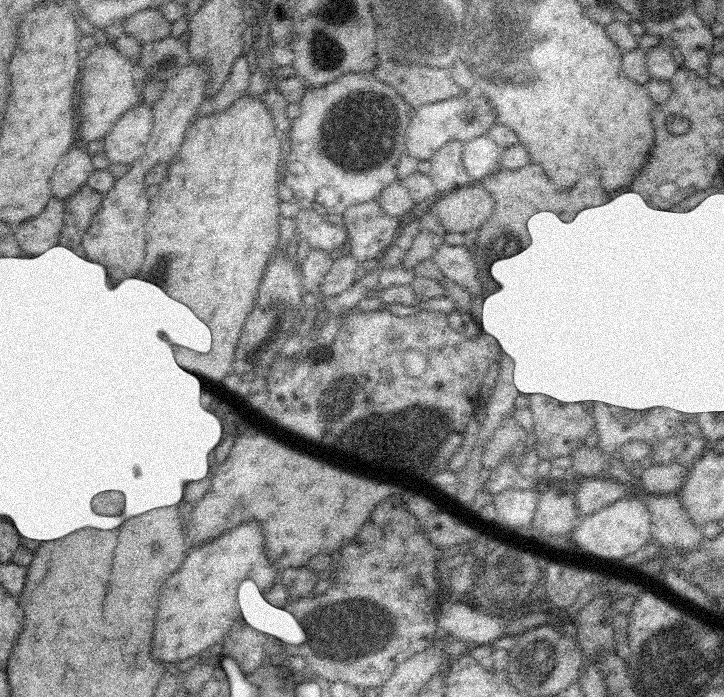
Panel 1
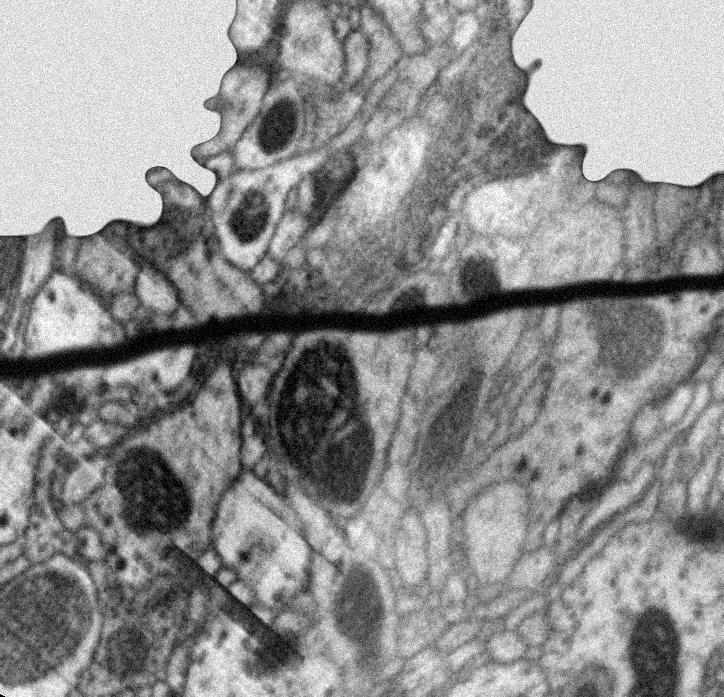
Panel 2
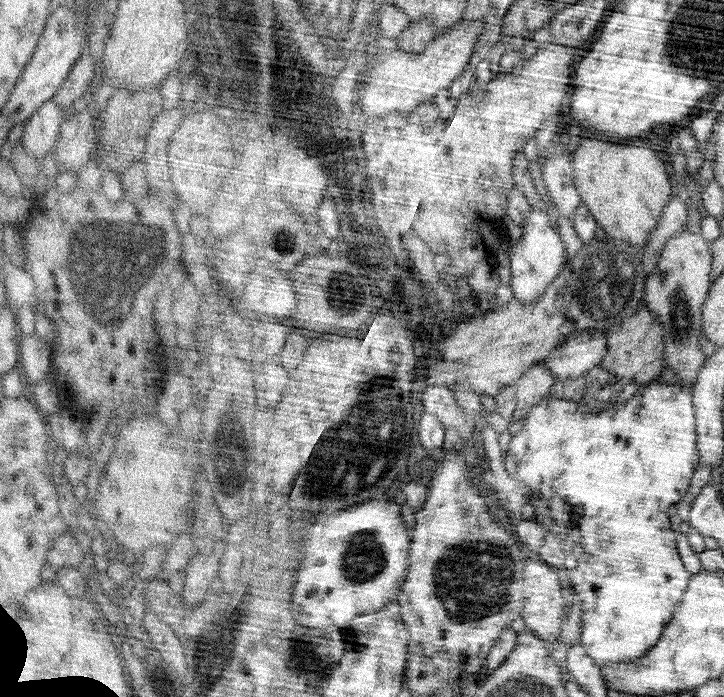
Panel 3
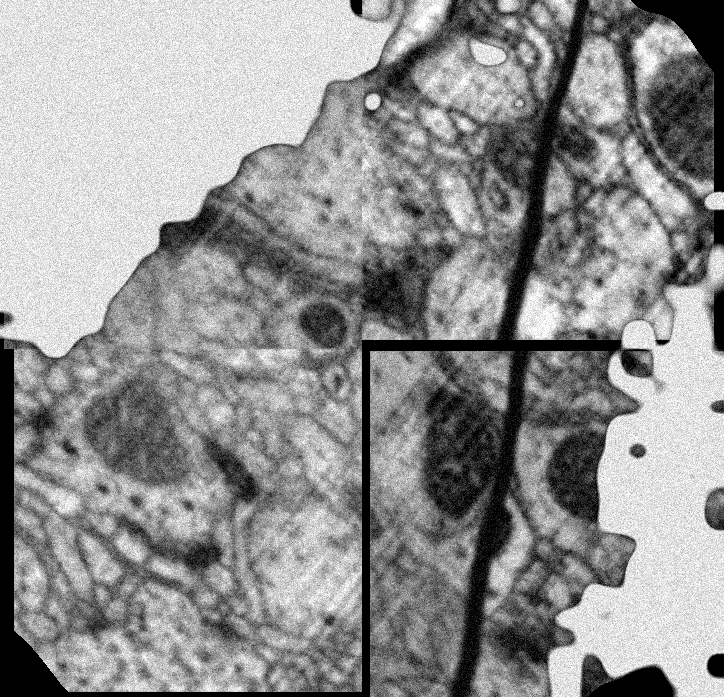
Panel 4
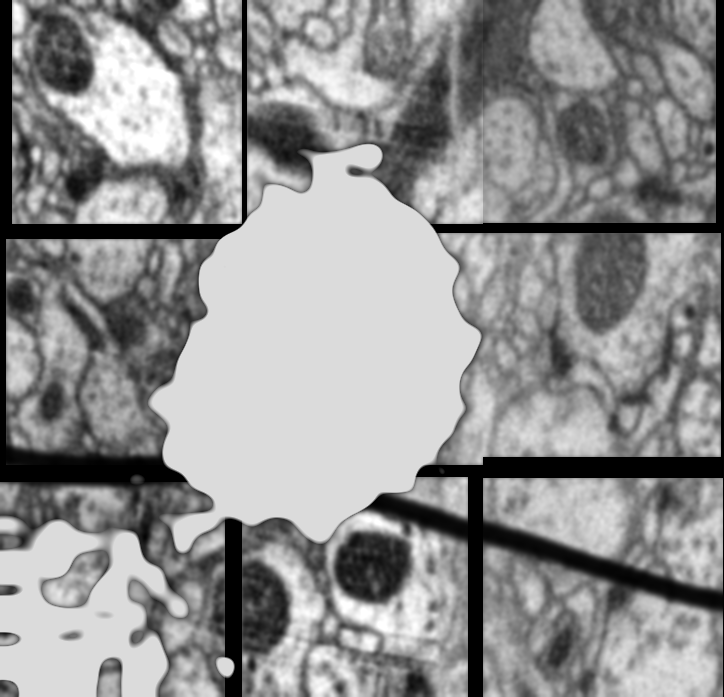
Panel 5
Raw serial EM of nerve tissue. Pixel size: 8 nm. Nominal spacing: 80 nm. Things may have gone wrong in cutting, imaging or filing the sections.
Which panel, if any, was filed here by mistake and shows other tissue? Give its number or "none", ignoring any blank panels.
1

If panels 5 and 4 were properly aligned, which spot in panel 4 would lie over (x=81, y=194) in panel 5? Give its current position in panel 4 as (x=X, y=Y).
(x=492, y=39)

